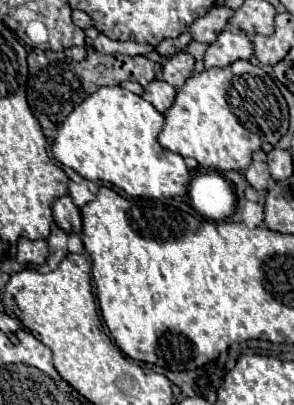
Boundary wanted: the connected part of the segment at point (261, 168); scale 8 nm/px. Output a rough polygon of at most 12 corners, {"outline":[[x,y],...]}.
{"outline":[[263,150],[253,154],[245,178],[263,190],[271,178]]}

